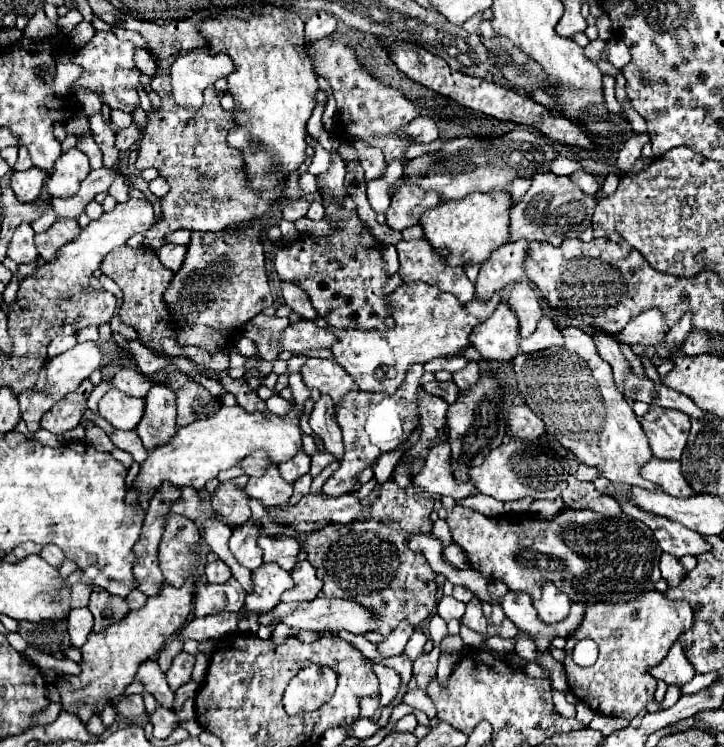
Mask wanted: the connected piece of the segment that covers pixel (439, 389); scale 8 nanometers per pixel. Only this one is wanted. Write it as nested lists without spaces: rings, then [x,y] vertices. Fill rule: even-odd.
[[[433,380],[433,382],[423,384],[423,388],[425,388],[425,392],[443,398],[447,404],[453,404],[453,400],[459,396],[459,388],[455,388],[453,382],[437,382],[437,380]]]

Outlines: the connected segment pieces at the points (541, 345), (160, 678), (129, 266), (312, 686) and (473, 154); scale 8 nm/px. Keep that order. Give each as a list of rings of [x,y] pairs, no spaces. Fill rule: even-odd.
[[[541,318],[537,330],[521,340],[521,350],[525,354],[533,354],[533,352],[539,352],[539,350],[545,350],[545,348],[551,348],[551,346],[563,346],[563,336],[559,332],[559,328],[553,324],[551,318]]]
[[[147,660],[139,666],[139,672],[137,672],[137,682],[143,684],[145,692],[147,694],[153,694],[155,700],[163,706],[163,708],[171,708],[173,706],[173,698],[175,694],[171,692],[171,688],[167,688],[167,680],[165,680],[165,674],[161,672],[159,664],[155,660]]]
[[[119,246],[117,250],[113,250],[111,254],[107,254],[107,258],[101,264],[101,272],[105,276],[109,276],[121,290],[123,290],[123,306],[119,310],[121,320],[135,328],[139,338],[143,340],[143,344],[155,348],[155,350],[163,350],[169,356],[187,356],[197,364],[203,364],[207,368],[213,370],[227,370],[229,368],[229,354],[227,350],[219,350],[219,352],[207,352],[205,348],[195,348],[195,346],[179,346],[177,338],[175,338],[175,328],[171,322],[171,312],[167,308],[167,304],[163,302],[163,294],[169,288],[169,282],[173,278],[173,272],[167,270],[161,260],[157,258],[157,252],[149,246],[139,246],[139,248],[131,248],[131,246]]]
[[[309,666],[301,670],[285,690],[283,704],[289,714],[299,714],[303,710],[317,710],[325,704],[337,686],[335,672],[325,666]]]
[[[515,128],[499,138],[453,138],[443,142],[441,150],[413,158],[403,168],[403,178],[419,186],[423,192],[435,190],[441,202],[461,200],[469,192],[489,192],[493,188],[509,188],[513,178],[533,176],[535,172],[547,172],[551,160],[557,156],[551,140],[539,132],[527,128]]]

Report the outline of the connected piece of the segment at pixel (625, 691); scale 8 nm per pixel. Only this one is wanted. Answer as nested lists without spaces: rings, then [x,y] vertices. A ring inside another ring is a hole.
[[[651,590],[627,604],[593,604],[587,606],[585,618],[575,634],[567,638],[565,644],[565,674],[571,692],[597,714],[621,716],[633,720],[649,702],[657,688],[657,680],[649,674],[655,664],[667,656],[677,638],[693,626],[693,610],[685,600],[669,600],[665,594]],[[619,630],[621,638],[615,638],[613,632]],[[583,638],[597,642],[599,658],[595,666],[581,668],[571,660],[575,644]]]

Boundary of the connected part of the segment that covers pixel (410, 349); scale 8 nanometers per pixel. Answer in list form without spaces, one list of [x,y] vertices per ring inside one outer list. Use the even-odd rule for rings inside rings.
[[[415,282],[401,284],[393,294],[389,294],[389,306],[393,310],[395,326],[387,332],[379,330],[357,330],[357,328],[335,328],[327,326],[337,342],[331,346],[333,360],[343,366],[343,370],[355,380],[363,392],[385,392],[393,394],[395,388],[403,382],[407,368],[415,362],[425,364],[433,358],[455,356],[469,346],[471,330],[487,320],[495,310],[495,304],[501,302],[501,296],[495,294],[489,302],[471,300],[461,304],[455,296],[441,292],[439,288]]]

